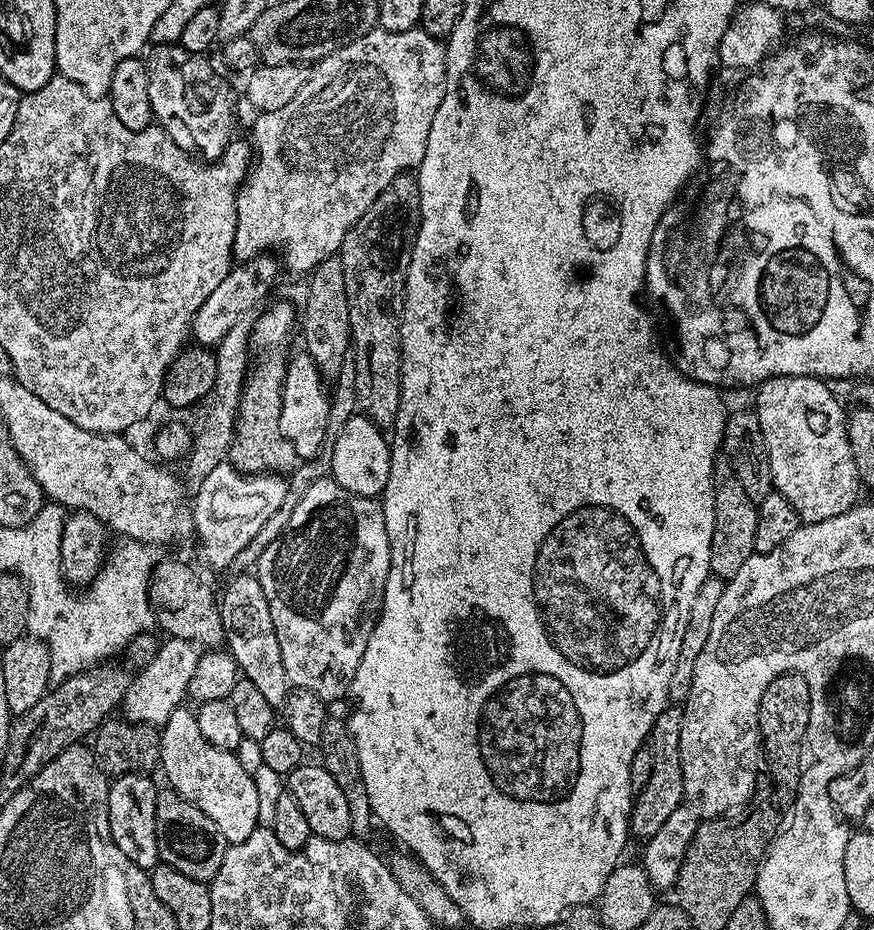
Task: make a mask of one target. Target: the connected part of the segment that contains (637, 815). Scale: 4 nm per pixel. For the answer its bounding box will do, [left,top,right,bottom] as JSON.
[630,706,684,834]

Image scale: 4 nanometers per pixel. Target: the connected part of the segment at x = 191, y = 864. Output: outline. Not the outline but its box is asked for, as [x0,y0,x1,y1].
[156,786,230,882]

